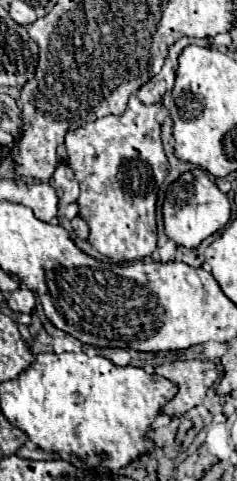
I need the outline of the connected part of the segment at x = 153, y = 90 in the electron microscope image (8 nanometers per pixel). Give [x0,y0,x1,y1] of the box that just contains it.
[139,38,211,102]

